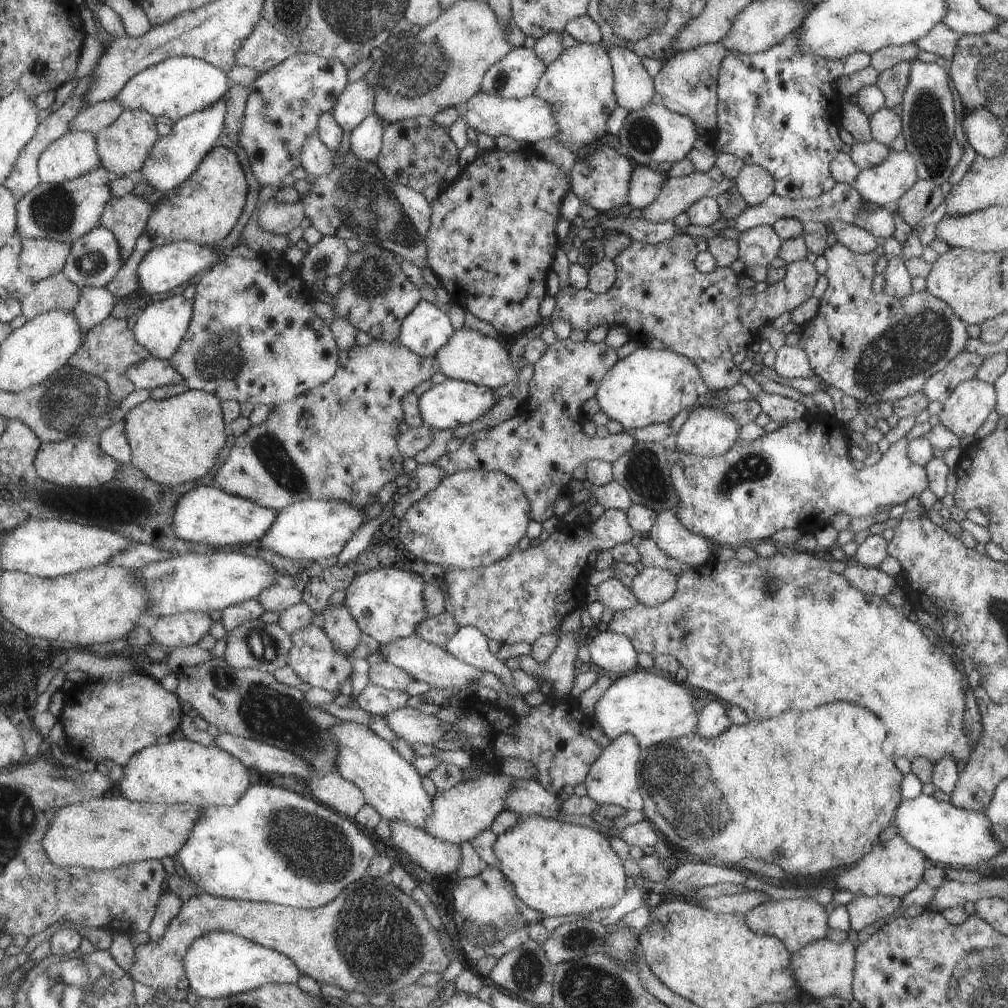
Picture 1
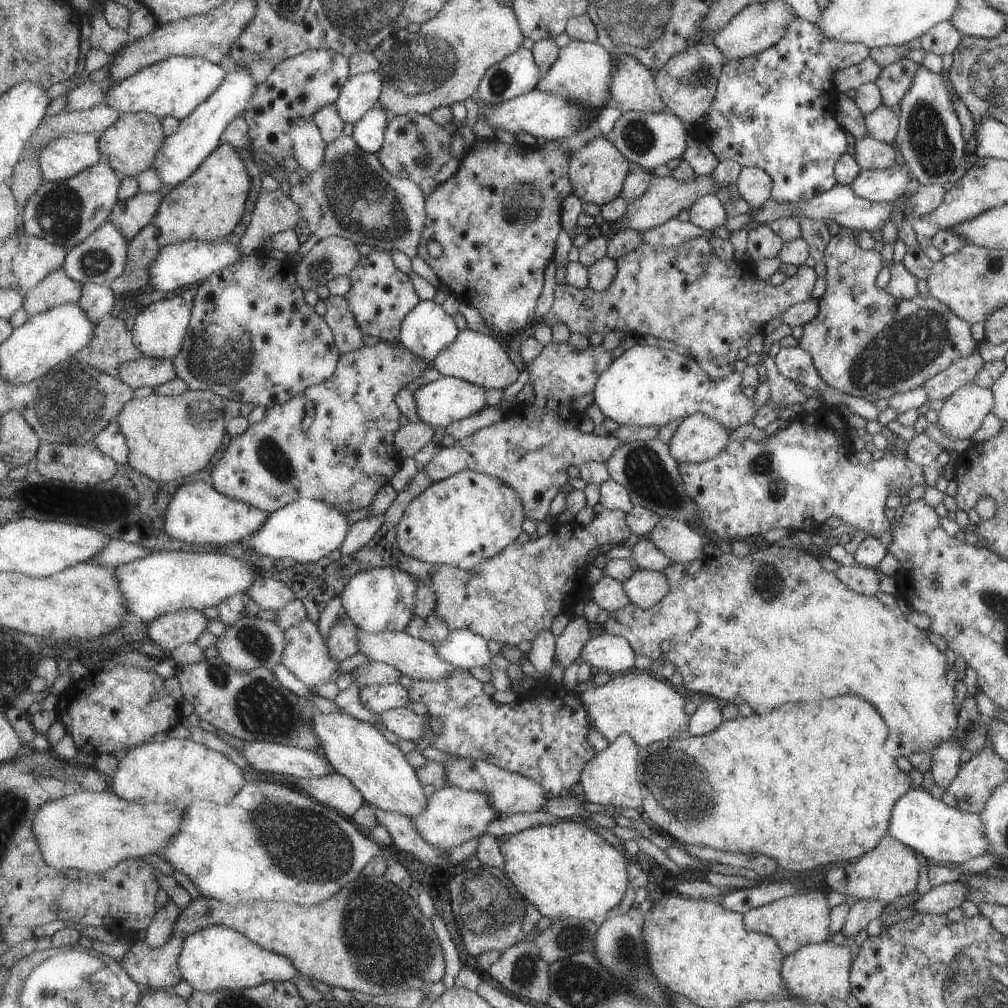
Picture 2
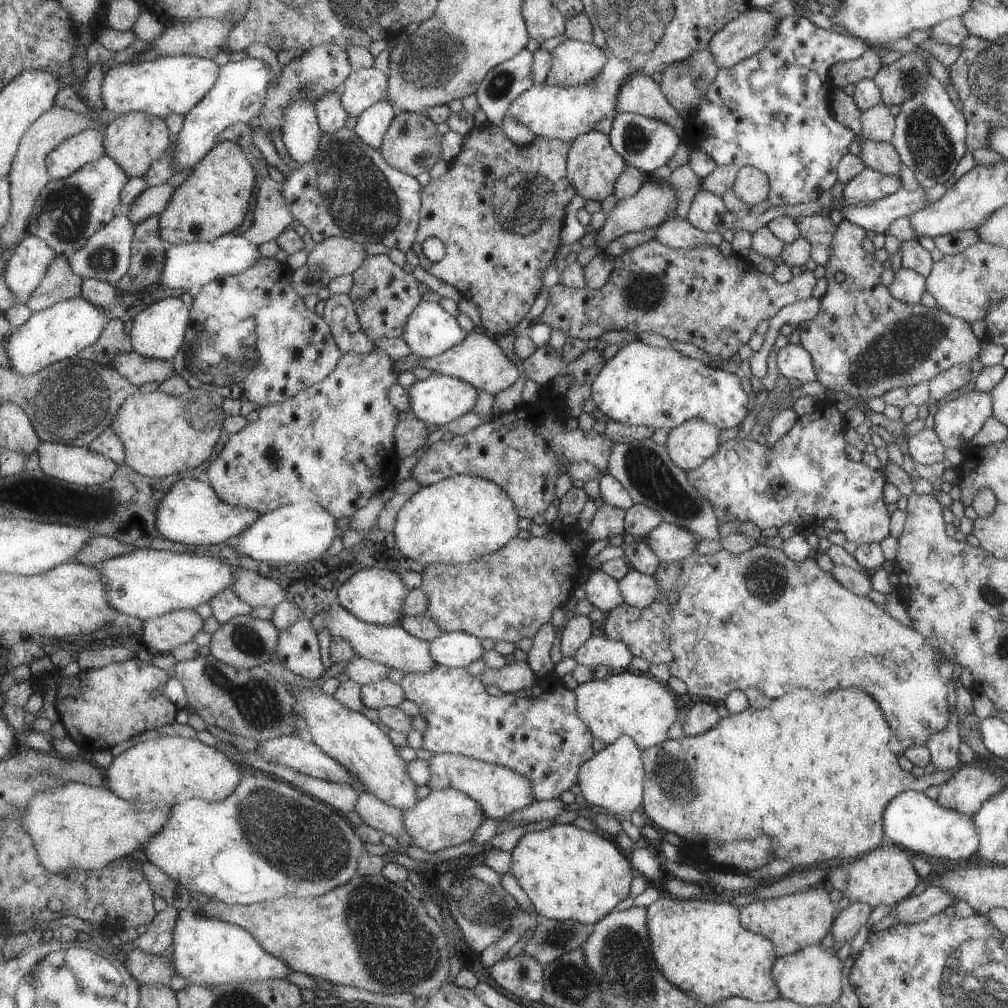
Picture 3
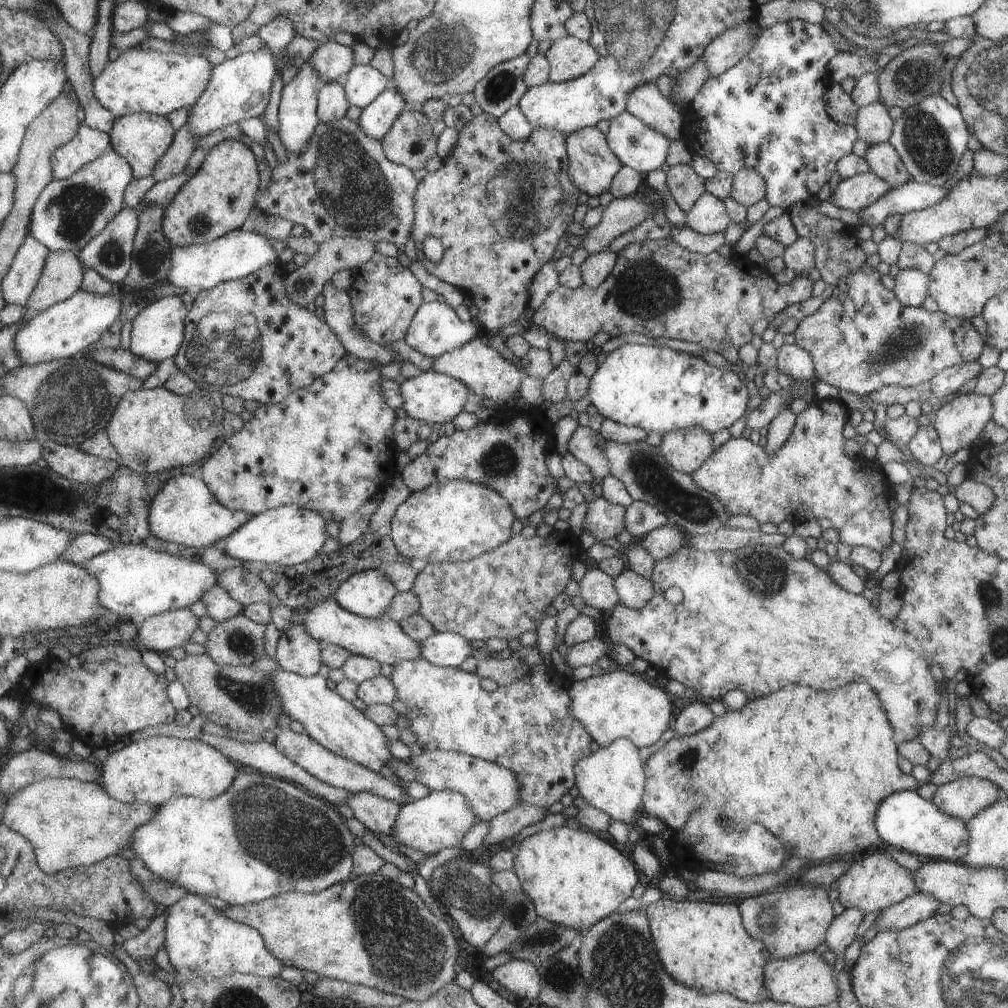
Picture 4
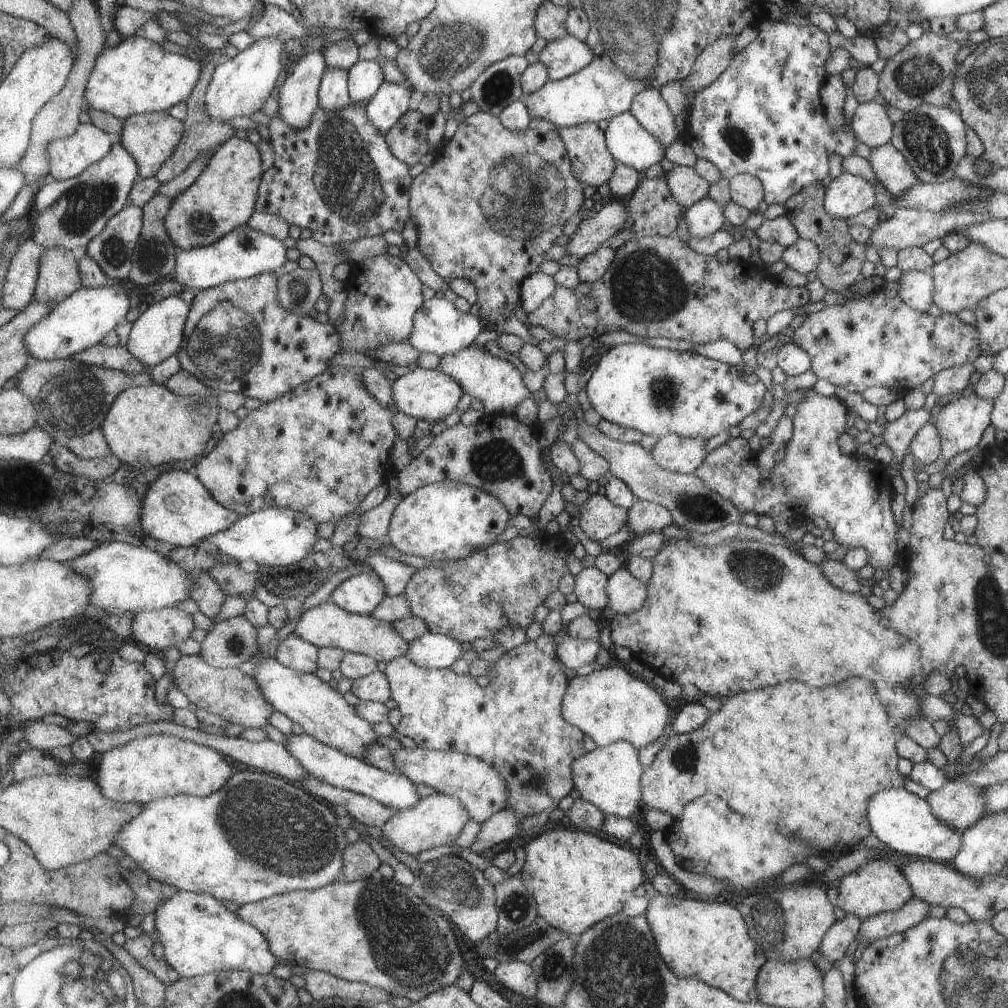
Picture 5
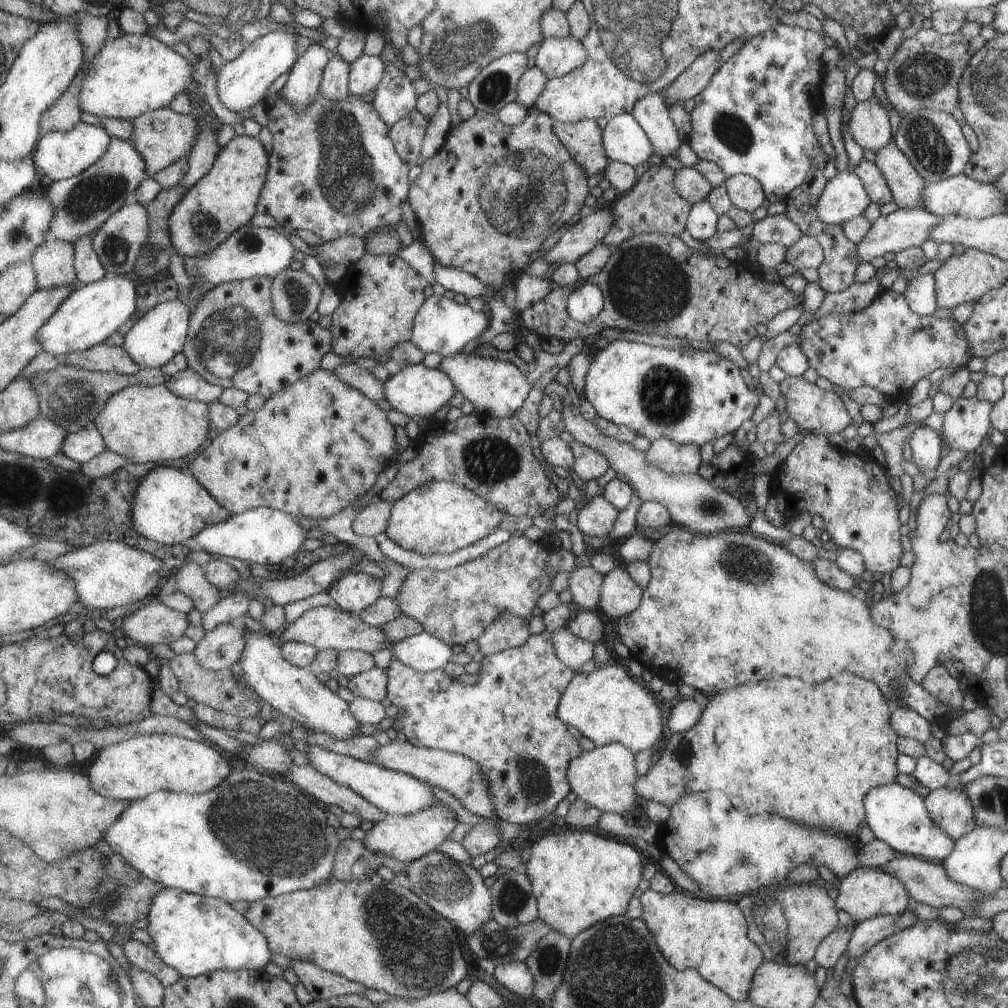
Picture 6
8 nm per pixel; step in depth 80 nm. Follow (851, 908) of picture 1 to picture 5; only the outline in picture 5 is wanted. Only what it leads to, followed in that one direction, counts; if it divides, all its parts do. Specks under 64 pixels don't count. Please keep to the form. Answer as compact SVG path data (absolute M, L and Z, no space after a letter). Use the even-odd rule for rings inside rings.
M849 913L837 922L834 922L834 924L826 930L826 934L818 946L820 954L833 962L838 961L844 956L849 942L851 942L858 933L858 928L861 926L862 921L863 920L857 915Z

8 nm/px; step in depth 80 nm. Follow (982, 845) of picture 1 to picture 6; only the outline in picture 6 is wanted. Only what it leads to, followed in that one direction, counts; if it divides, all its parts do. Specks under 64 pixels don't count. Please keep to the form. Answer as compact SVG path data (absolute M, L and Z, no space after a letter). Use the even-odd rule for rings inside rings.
M897 783L879 785L867 792L862 802L865 804L865 822L874 838L888 844L895 854L921 856L928 861L941 862L954 849L955 840L931 822L925 798L916 792Z

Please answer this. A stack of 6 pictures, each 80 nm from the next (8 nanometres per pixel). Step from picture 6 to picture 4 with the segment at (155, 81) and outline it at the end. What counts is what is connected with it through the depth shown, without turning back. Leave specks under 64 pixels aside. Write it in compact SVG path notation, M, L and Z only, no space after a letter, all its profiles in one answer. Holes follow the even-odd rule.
M138 45L123 52L115 60L108 61L105 70L94 80L94 91L101 104L118 117L145 111L165 115L177 109L189 109L210 85L214 66L207 58L196 53L162 53L143 50Z

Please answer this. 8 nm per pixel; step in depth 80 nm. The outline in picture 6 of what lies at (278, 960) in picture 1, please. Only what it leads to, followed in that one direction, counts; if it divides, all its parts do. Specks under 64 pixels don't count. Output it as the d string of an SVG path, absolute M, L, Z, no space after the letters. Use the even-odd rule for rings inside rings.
M167 887L154 896L147 918L148 934L159 956L183 977L196 977L210 971L264 971L273 958L269 941L243 912L215 897L196 895Z

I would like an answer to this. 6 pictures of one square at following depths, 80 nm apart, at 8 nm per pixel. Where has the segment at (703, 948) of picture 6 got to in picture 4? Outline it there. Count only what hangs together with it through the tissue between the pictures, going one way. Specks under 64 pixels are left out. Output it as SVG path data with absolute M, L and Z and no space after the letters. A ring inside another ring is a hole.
M661 896L644 910L658 957L672 979L707 993L729 993L748 1003L769 998L765 966L772 956L766 943L743 928L738 906L727 902L678 902Z

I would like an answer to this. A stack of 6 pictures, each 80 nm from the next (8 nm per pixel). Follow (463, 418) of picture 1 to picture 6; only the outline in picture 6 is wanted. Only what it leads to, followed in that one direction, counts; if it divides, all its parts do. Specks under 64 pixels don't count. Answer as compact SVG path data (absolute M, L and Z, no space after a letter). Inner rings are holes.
M423 363L402 367L398 373L387 380L385 385L386 400L393 409L410 417L427 420L433 420L434 414L449 404L449 400L455 396L455 390L455 383L443 369L427 368Z

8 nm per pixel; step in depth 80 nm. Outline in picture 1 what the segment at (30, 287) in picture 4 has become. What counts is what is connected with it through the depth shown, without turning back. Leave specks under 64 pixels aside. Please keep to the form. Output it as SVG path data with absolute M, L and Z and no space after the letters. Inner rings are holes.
M23 238L22 248L20 267L26 276L32 276L33 282L39 282L63 272L72 244L53 239Z

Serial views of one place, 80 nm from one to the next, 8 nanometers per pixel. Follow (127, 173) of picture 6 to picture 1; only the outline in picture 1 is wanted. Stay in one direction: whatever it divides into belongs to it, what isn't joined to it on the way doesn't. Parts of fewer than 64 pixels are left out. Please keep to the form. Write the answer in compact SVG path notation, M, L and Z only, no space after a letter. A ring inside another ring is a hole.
M105 167L92 170L78 179L65 181L61 185L41 183L31 192L19 198L18 233L28 239L53 239L73 244L79 237L91 232L104 213L105 205L112 193L113 174Z

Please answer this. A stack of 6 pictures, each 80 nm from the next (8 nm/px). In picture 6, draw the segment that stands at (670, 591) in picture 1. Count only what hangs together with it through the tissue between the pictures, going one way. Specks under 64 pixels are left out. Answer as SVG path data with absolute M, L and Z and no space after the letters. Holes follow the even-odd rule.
M615 567L603 577L600 608L611 618L618 619L638 608L642 587L623 568Z

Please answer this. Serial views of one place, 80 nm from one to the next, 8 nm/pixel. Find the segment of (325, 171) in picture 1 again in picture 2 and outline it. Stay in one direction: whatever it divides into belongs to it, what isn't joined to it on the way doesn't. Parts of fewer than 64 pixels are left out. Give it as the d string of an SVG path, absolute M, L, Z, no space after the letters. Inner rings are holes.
M314 118L293 130L294 158L308 173L317 172L326 161L327 142Z

